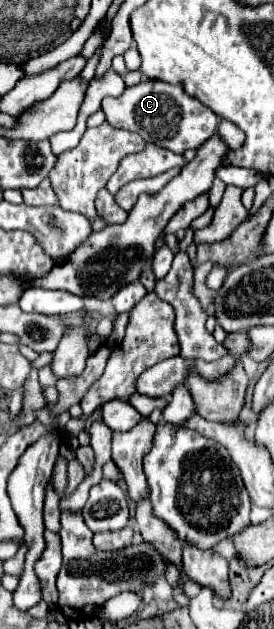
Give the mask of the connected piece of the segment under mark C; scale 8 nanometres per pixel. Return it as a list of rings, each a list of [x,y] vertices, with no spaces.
[[[162,81],[138,83],[124,89],[120,97],[106,97],[102,101],[102,111],[112,127],[134,131],[142,135],[144,141],[156,143],[180,155],[186,149],[198,149],[216,133],[218,127],[218,115],[214,115],[214,111],[210,111],[198,99],[186,95],[182,85],[170,85]]]

